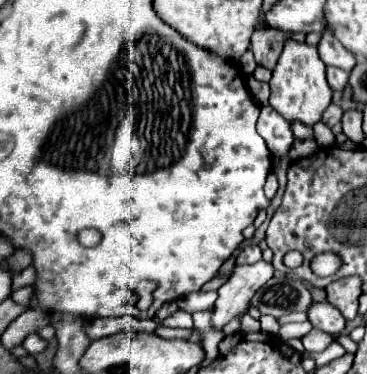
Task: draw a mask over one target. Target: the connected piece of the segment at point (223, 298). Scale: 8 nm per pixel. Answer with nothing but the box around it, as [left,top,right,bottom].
[212,261,274,331]

